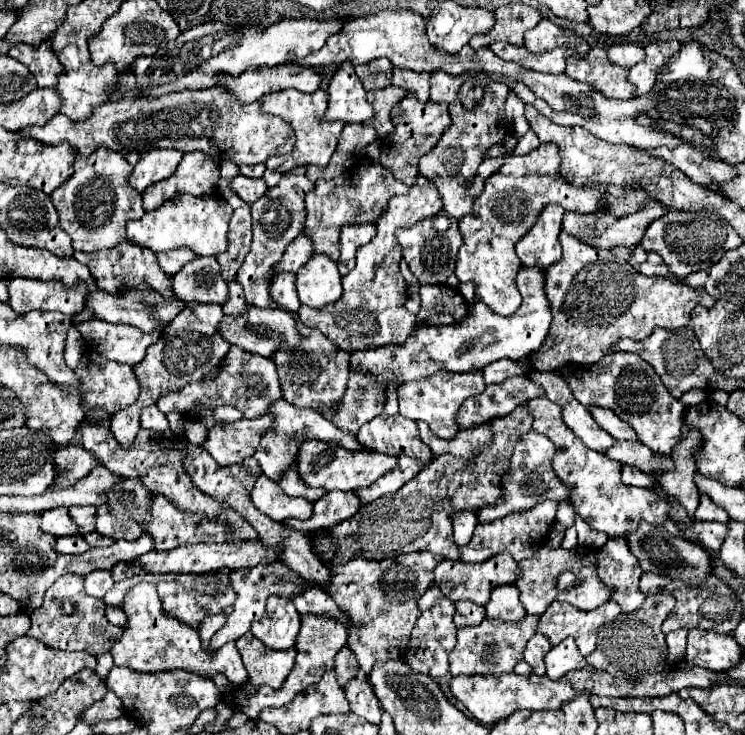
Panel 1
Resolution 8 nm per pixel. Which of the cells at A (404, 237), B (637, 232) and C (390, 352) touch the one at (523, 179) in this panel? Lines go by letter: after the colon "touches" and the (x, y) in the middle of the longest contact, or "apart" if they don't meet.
A: touches (459, 247)
B: touches (580, 212)
C: touches (518, 306)

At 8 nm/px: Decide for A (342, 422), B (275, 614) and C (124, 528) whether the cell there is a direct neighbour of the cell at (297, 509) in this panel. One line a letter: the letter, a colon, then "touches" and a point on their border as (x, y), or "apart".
A: apart
B: apart
C: apart

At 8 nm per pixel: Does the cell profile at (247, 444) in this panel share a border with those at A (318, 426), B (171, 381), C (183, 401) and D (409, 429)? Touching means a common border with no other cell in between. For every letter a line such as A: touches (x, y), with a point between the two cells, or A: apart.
A: touches (263, 433)
B: apart
C: touches (254, 418)
D: apart

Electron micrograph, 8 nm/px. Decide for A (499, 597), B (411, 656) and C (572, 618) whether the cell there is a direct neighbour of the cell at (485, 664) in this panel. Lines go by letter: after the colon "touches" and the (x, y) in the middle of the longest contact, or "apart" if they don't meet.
A: touches (504, 620)
B: touches (452, 650)
C: touches (536, 625)

